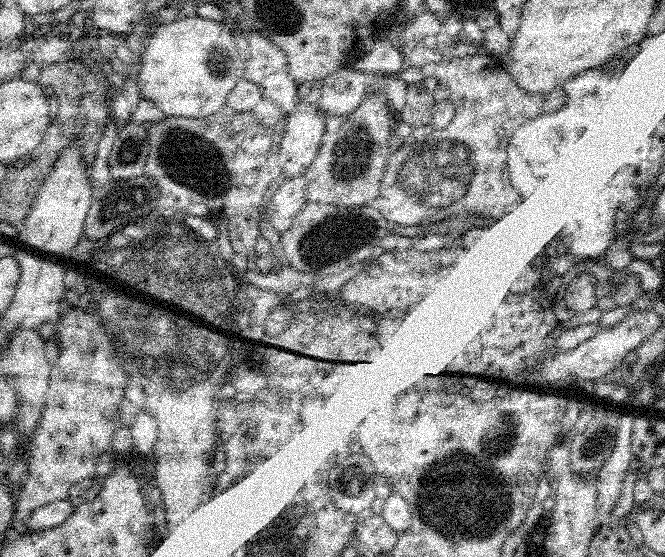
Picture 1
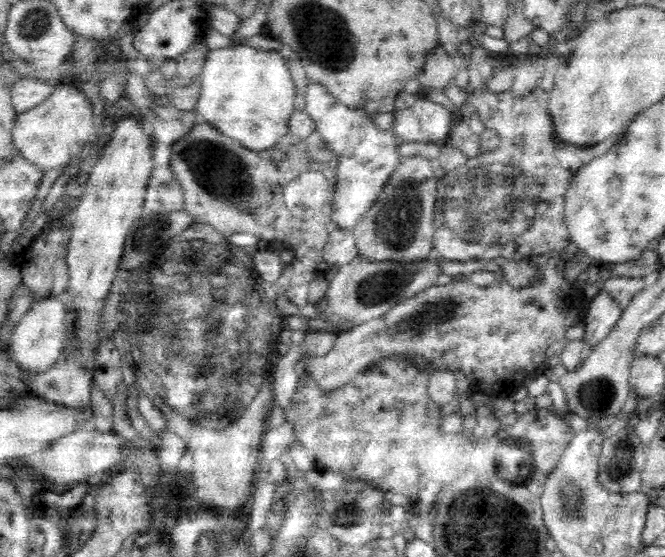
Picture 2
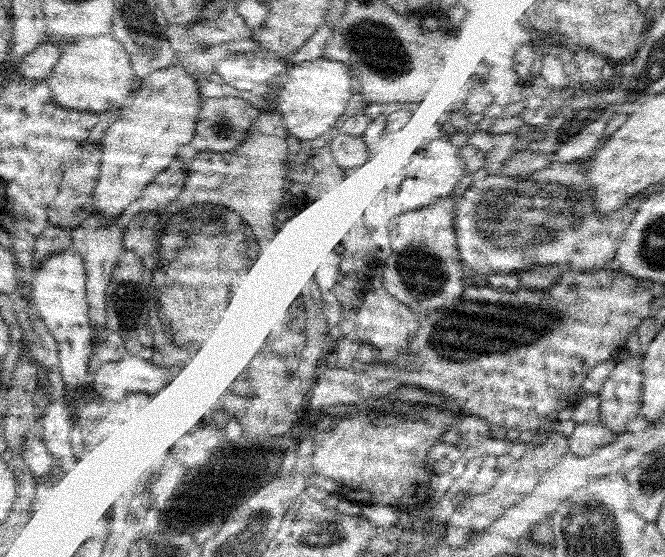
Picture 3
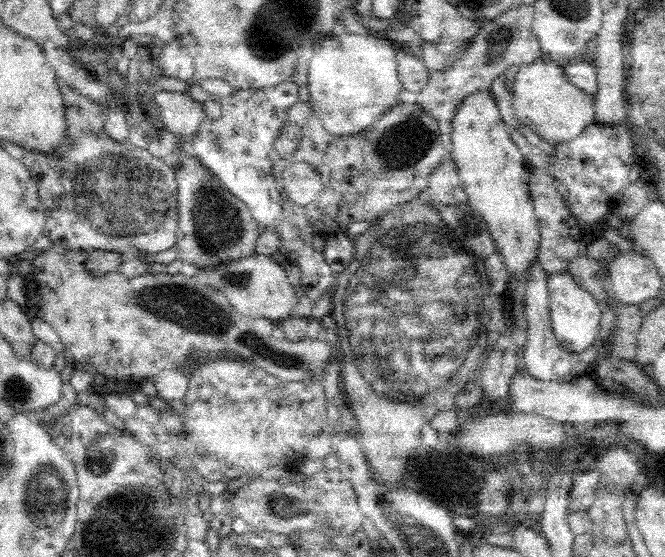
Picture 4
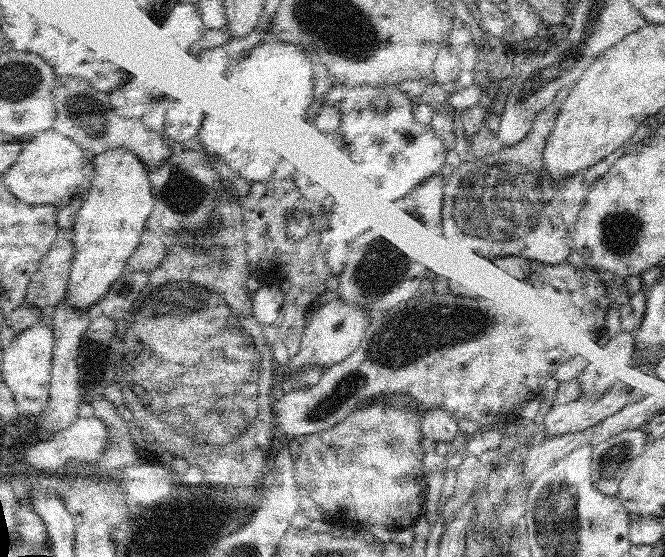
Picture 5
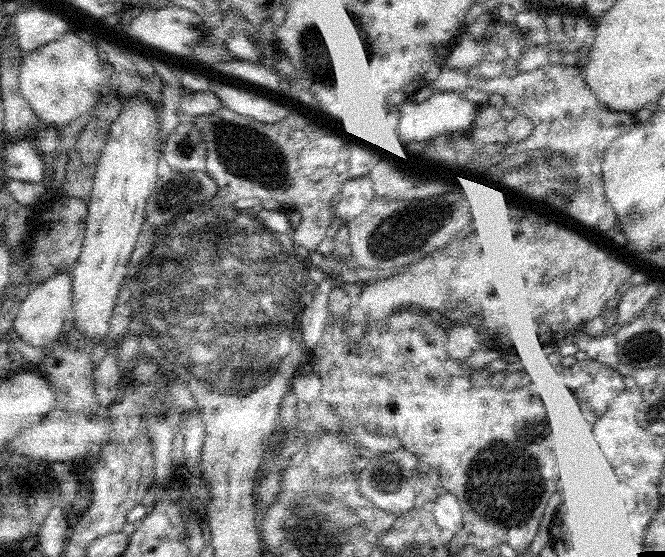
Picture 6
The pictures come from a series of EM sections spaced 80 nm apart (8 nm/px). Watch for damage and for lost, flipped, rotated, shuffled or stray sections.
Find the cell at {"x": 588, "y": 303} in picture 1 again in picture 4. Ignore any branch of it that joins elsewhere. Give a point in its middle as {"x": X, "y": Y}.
{"x": 8, "y": 319}

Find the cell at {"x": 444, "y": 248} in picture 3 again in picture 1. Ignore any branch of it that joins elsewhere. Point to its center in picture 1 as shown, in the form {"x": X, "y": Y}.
{"x": 348, "y": 172}

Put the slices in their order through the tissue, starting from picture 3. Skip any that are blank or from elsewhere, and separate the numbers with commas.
3, 5, 4, 2, 6, 1

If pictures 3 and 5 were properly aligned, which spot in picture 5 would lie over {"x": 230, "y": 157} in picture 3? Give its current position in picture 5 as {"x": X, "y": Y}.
{"x": 192, "y": 229}

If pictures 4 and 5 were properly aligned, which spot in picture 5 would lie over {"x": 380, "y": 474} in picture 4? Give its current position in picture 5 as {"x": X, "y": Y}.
{"x": 246, "y": 525}

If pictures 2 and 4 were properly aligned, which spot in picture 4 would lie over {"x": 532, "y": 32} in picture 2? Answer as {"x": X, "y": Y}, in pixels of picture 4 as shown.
{"x": 72, "y": 24}

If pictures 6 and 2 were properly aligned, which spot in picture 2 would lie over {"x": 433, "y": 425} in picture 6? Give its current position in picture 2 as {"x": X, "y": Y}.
{"x": 409, "y": 459}

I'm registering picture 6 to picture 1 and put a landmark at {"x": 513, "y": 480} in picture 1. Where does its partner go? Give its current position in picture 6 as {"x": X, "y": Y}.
{"x": 543, "y": 463}

